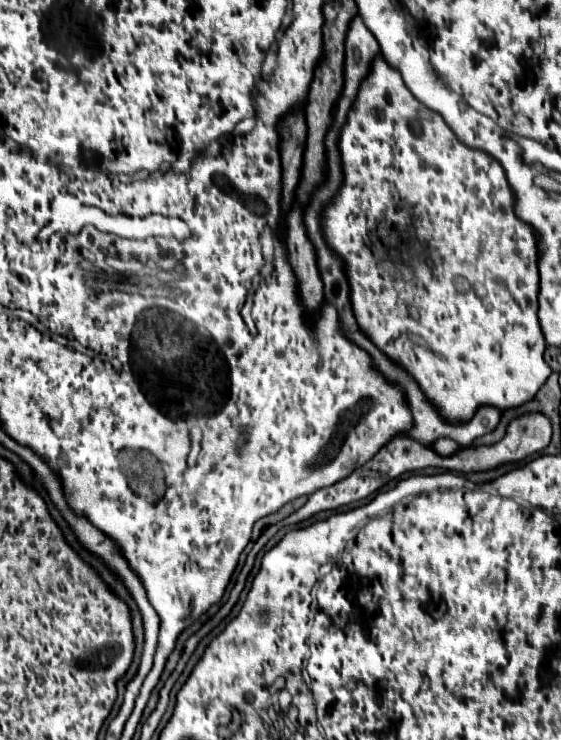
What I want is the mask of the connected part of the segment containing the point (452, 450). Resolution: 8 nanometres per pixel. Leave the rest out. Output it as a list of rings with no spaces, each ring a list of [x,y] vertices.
[[[439,438],[439,442],[433,442],[431,448],[437,452],[437,454],[457,454],[461,450],[461,446],[457,442],[451,442],[447,438]]]

